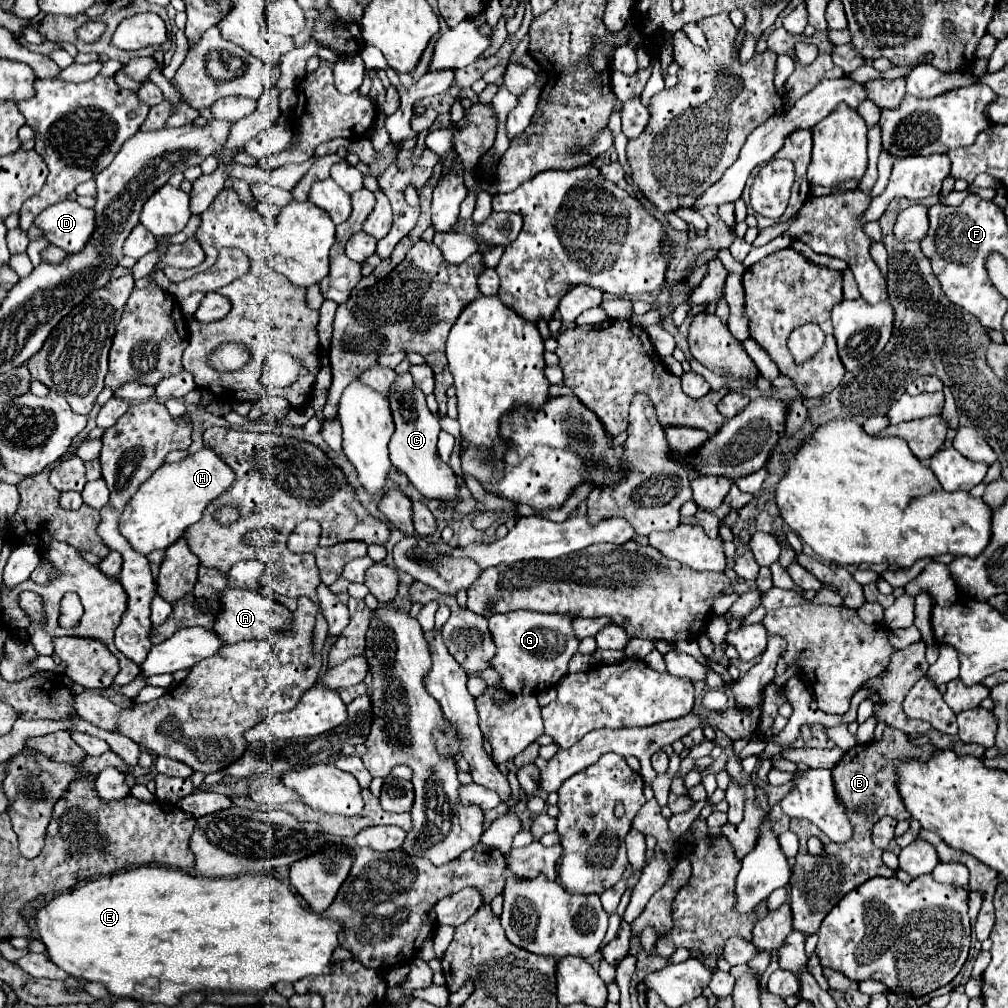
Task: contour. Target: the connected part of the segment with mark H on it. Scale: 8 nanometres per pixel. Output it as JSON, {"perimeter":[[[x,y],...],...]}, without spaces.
{"perimeter":[[[207,447],[179,463],[165,463],[129,499],[119,519],[119,531],[129,545],[143,555],[157,549],[167,549],[183,537],[189,525],[201,519],[203,509],[219,497],[219,493],[223,493],[233,479],[235,477],[231,469],[227,469],[227,463],[219,461],[219,457],[215,457],[215,453]]]}

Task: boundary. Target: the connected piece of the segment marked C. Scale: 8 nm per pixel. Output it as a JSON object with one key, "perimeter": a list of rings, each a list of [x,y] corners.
{"perimeter":[[[399,373],[389,393],[389,407],[395,421],[395,433],[389,441],[389,459],[391,463],[403,471],[409,481],[421,491],[425,497],[435,499],[453,499],[457,497],[457,481],[449,465],[445,465],[437,455],[437,435],[439,435],[439,419],[425,405],[425,395],[419,387],[415,387],[411,373]]]}

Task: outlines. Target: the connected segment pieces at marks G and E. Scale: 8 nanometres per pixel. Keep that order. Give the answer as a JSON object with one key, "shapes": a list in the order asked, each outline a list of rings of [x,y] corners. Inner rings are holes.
{"shapes":[[[[511,611],[511,613],[497,613],[497,615],[491,615],[491,617],[489,617],[489,629],[491,629],[491,635],[493,635],[493,641],[495,641],[495,647],[497,647],[497,655],[493,657],[491,667],[493,667],[495,671],[501,673],[501,683],[495,685],[495,687],[487,687],[485,693],[483,693],[481,697],[475,699],[475,703],[477,703],[477,711],[479,711],[479,727],[481,727],[483,735],[489,739],[489,743],[491,743],[491,747],[493,747],[493,753],[491,753],[493,763],[499,765],[499,763],[505,763],[507,759],[513,759],[513,757],[515,757],[517,753],[521,753],[529,743],[533,743],[539,735],[543,735],[543,721],[541,721],[541,707],[539,707],[539,703],[537,703],[537,693],[541,693],[543,689],[553,687],[561,677],[567,675],[567,663],[569,663],[569,659],[577,653],[577,649],[579,649],[579,639],[573,635],[573,617],[571,617],[571,615],[559,615],[559,613],[537,613],[537,611]],[[497,687],[503,687],[503,689],[511,695],[511,701],[505,703],[503,707],[497,707],[497,705],[493,703],[493,699],[491,699],[491,695],[495,693]]],[[[161,865],[93,879],[71,893],[53,897],[35,919],[49,959],[67,975],[103,983],[115,997],[169,1007],[191,991],[265,991],[277,981],[295,983],[307,975],[329,973],[331,953],[339,945],[339,925],[307,911],[273,875],[209,878]]]]}

